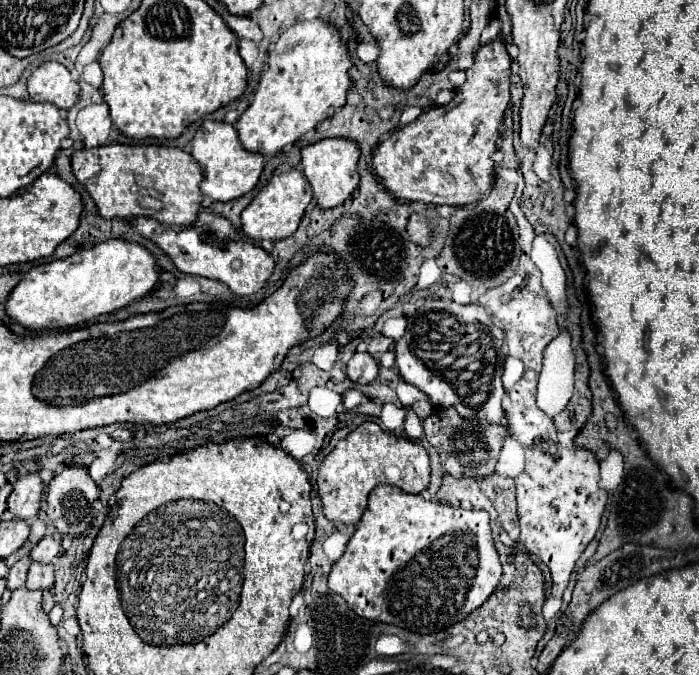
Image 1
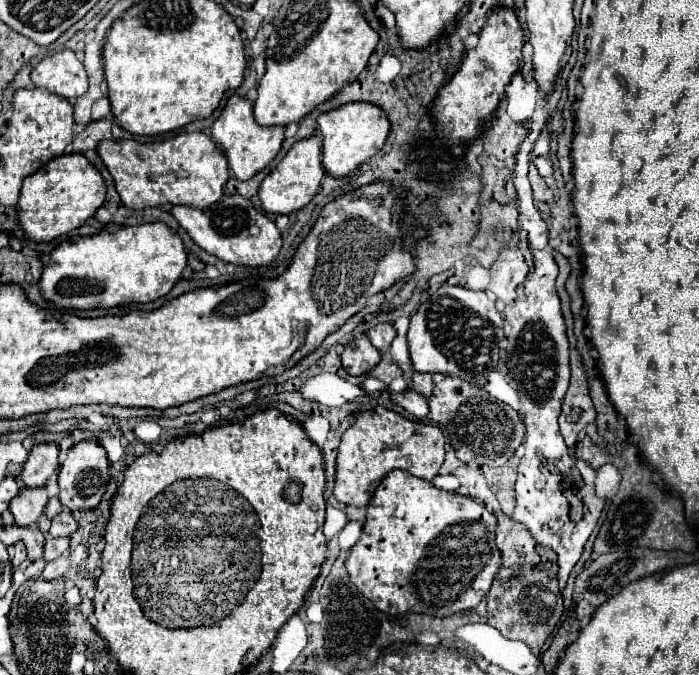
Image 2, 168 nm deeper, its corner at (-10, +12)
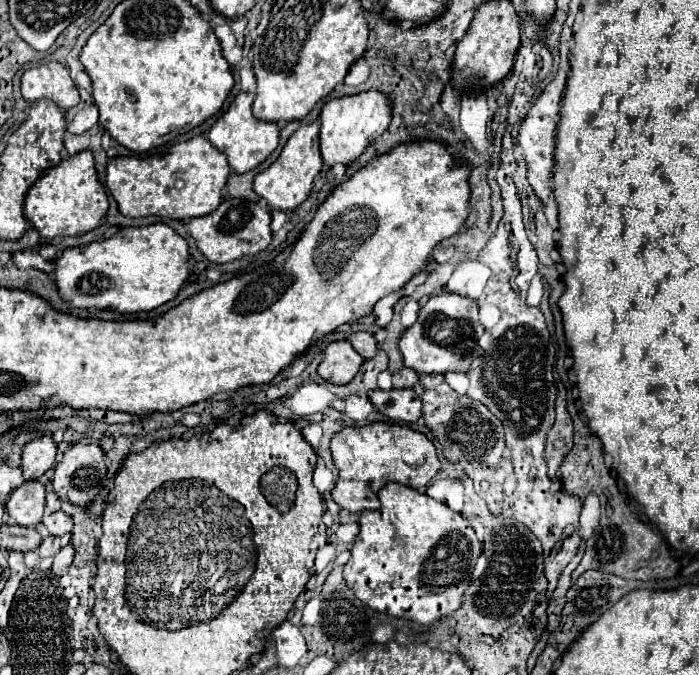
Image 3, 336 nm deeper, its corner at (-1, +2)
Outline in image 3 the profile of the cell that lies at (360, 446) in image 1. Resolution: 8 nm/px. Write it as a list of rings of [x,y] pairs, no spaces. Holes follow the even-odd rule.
[[[373,422],[367,426],[349,426],[331,438],[333,464],[339,470],[337,484],[331,492],[333,502],[349,512],[363,512],[377,506],[377,492],[387,482],[401,482],[415,490],[425,490],[439,470],[439,458],[433,442],[407,426]]]

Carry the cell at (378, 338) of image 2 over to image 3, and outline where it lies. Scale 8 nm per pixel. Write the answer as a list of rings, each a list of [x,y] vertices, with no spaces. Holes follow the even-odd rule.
[[[357,332],[357,334],[353,334],[353,336],[351,336],[351,344],[353,344],[353,348],[355,348],[365,360],[373,358],[373,356],[377,354],[377,350],[379,350],[379,344],[377,344],[375,336],[369,334],[369,332]]]

